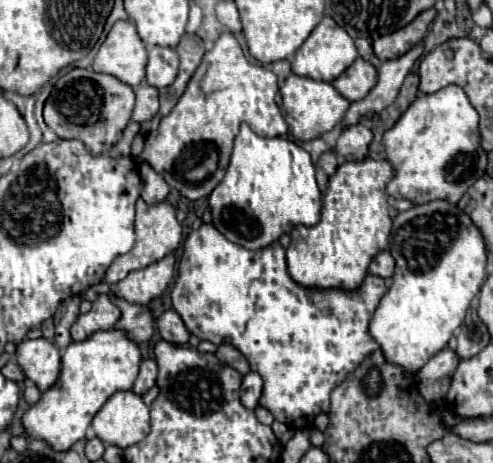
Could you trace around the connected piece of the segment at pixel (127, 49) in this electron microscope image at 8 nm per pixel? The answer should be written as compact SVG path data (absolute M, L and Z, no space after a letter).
M115 22L93 60L93 70L111 74L129 86L137 86L145 78L145 66L147 50L133 22Z

